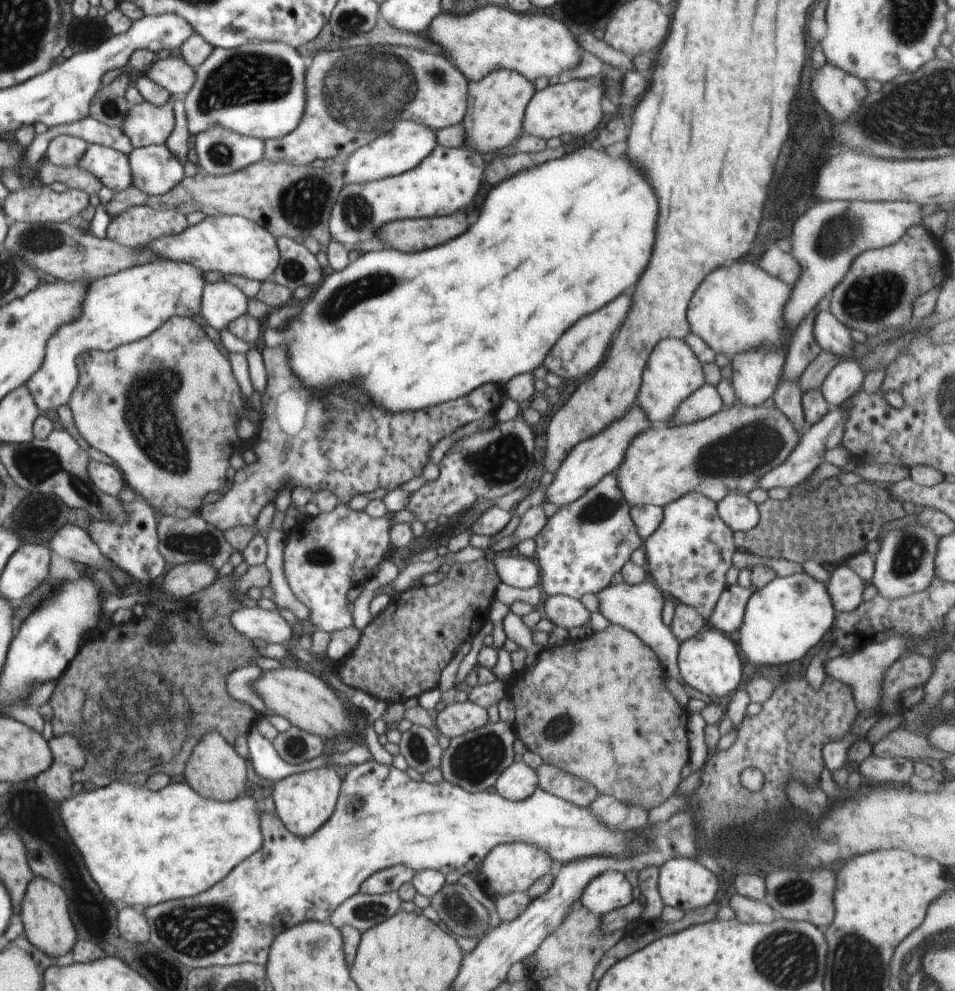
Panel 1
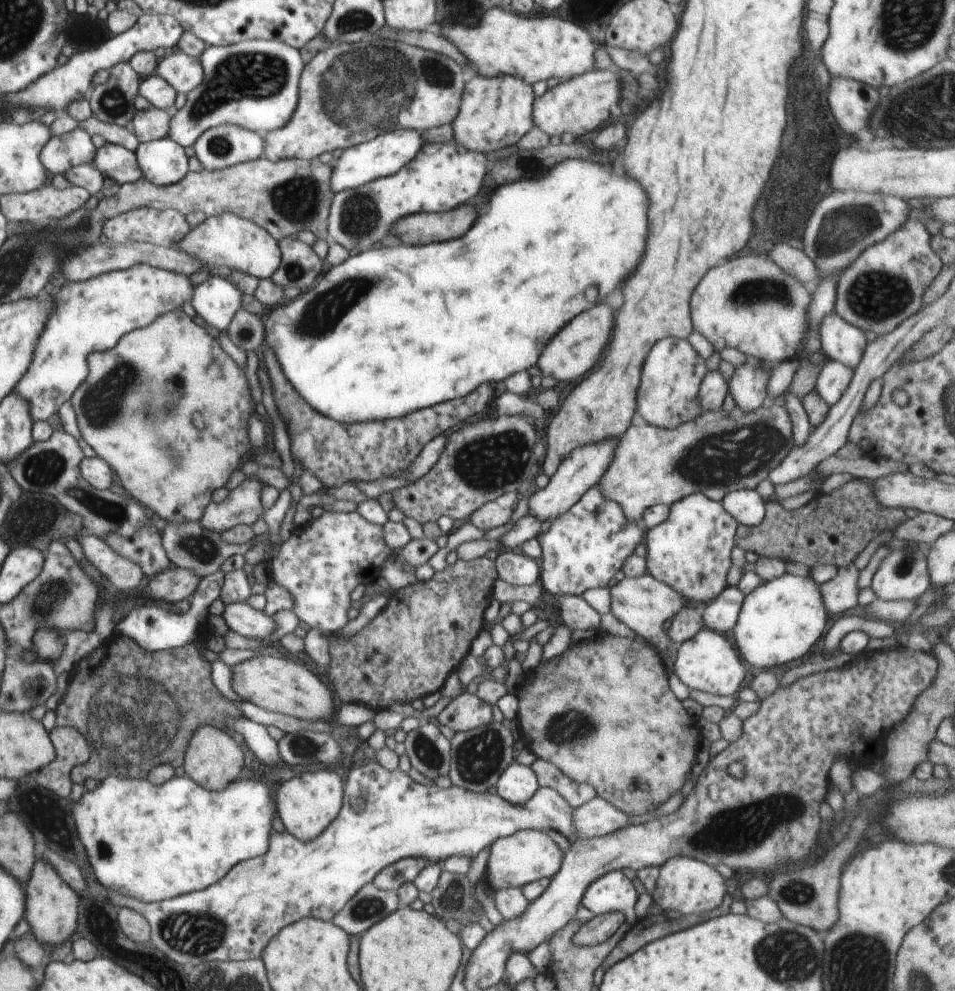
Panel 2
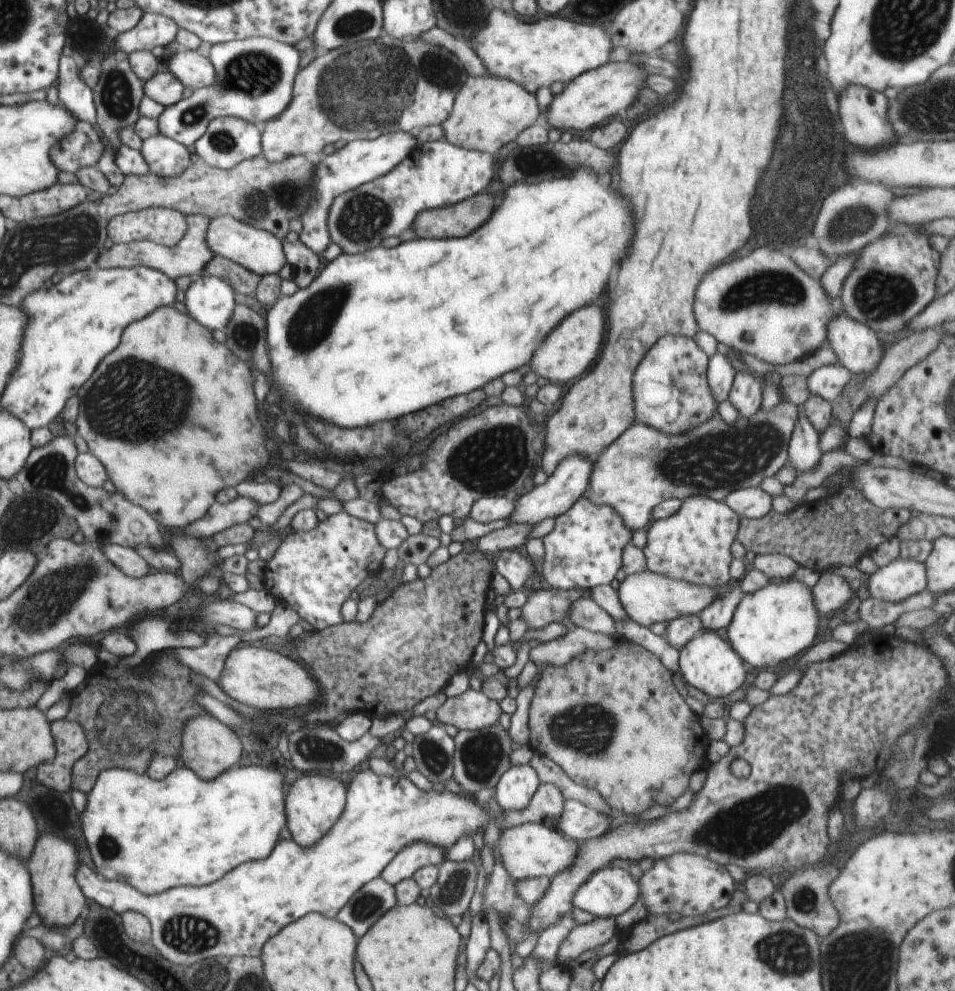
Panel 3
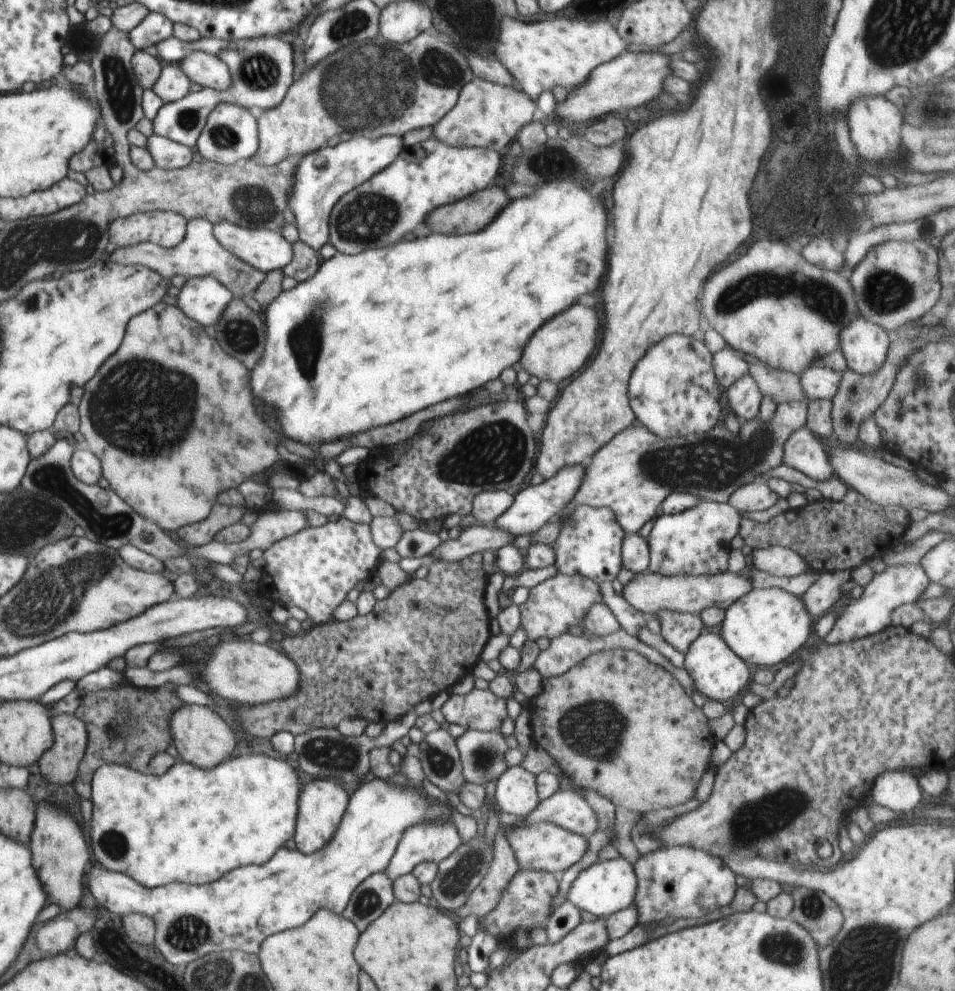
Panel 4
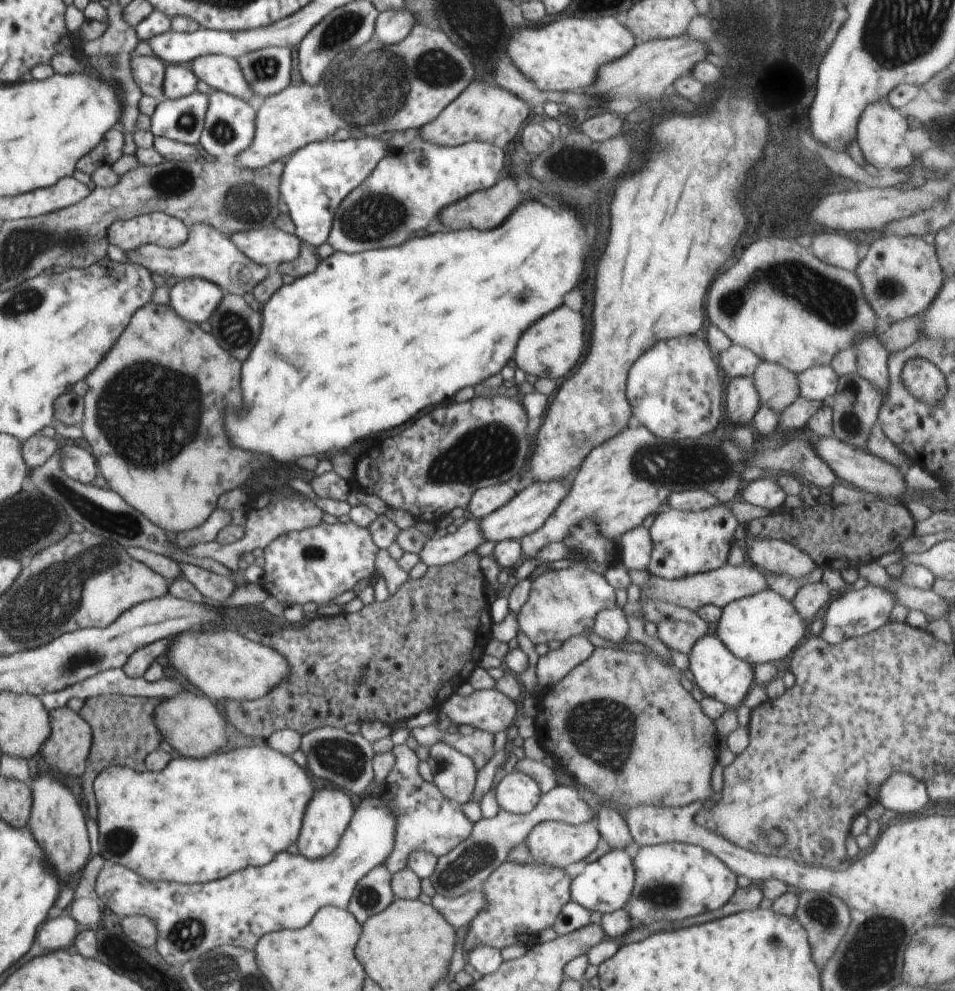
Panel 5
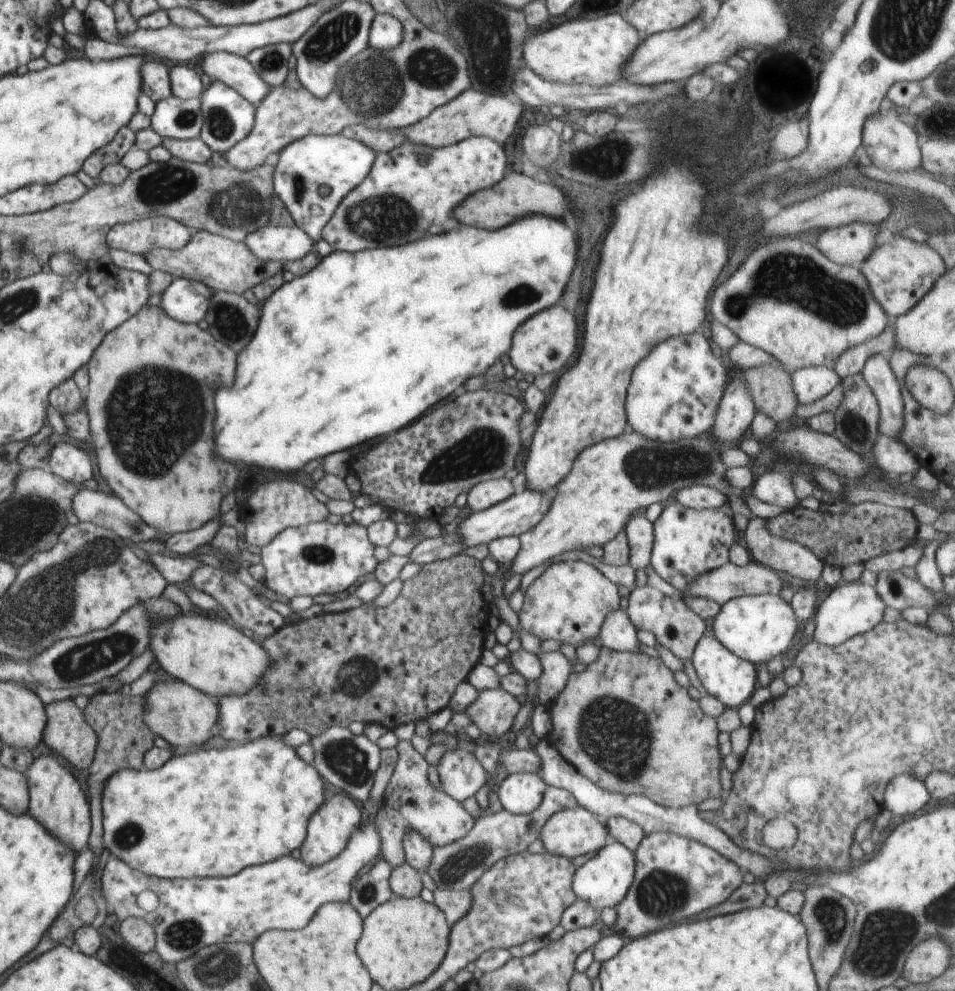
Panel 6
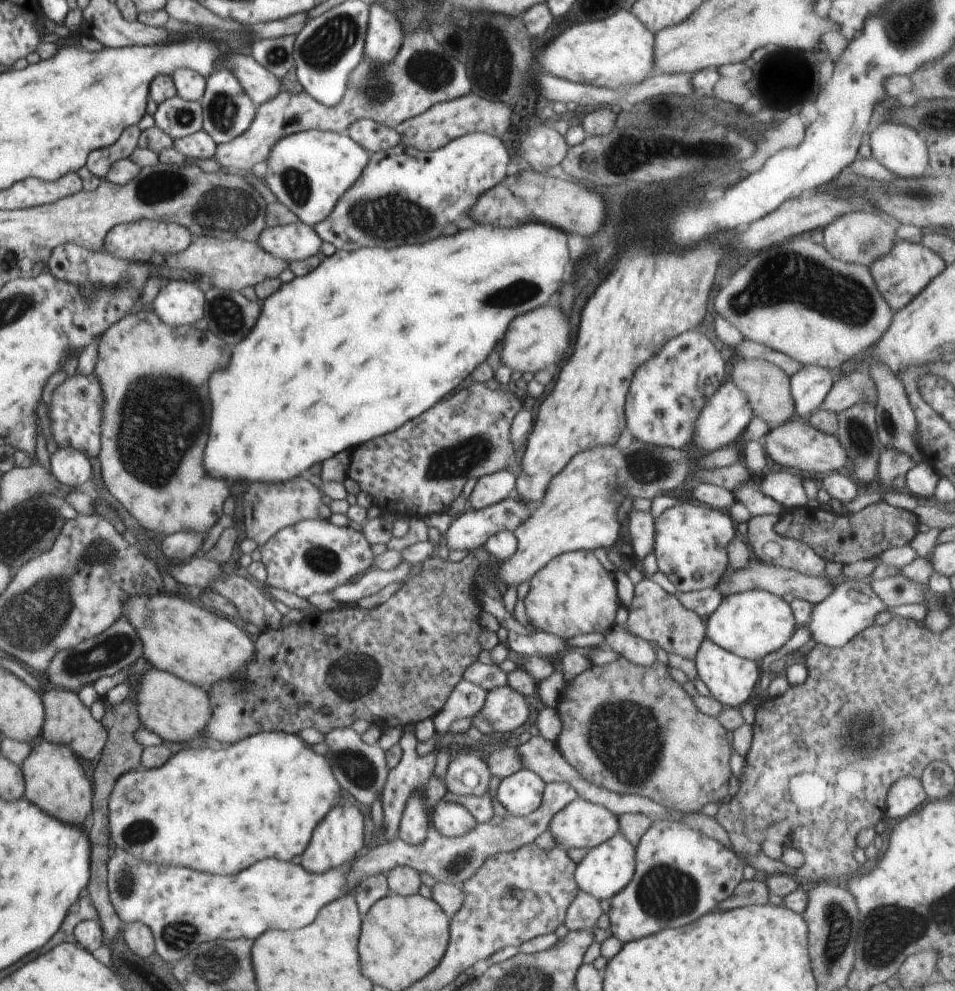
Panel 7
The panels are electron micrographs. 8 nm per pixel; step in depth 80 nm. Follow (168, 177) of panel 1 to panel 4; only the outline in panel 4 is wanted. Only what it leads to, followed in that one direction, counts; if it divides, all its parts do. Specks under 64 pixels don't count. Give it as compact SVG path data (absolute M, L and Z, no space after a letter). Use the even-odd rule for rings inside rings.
M160 135L147 137L145 148L149 150L155 166L164 170L181 169L192 162L191 148Z

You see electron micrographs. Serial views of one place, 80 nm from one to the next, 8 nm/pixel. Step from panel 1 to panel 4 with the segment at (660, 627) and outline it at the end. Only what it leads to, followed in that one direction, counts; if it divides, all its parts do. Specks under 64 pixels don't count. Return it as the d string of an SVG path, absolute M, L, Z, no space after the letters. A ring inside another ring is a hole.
M650 570L635 574L634 579L623 586L621 594L630 606L640 610L648 618L655 617L661 611L673 613L694 613L698 615L708 607L727 609L743 594L750 592L751 580L749 577L731 573L729 570L717 575L690 575L662 576Z

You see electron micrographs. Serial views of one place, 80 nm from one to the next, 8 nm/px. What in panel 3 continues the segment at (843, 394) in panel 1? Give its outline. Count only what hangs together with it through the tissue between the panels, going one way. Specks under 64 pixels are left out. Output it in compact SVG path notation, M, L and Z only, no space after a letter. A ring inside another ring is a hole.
M837 360L813 371L808 376L808 388L811 394L821 396L834 404L853 376L854 374Z

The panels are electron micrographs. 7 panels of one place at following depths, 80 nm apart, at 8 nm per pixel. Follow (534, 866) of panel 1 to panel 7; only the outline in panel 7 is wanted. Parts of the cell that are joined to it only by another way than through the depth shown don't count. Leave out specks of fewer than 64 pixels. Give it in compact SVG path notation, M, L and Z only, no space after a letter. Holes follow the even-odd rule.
M576 798L553 816L549 831L556 847L593 849L619 832L617 818L606 807Z

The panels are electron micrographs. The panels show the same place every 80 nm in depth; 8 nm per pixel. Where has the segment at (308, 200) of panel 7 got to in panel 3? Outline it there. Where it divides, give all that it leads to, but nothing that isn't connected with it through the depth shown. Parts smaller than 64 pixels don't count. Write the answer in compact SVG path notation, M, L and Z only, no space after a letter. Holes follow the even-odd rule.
M398 130L384 133L379 137L352 140L342 143L330 156L320 155L316 160L315 172L313 173L313 200L309 201L309 208L301 217L303 229L299 240L308 245L319 257L332 242L327 227L327 218L331 202L335 196L343 192L358 188L363 184L372 182L378 177L388 174L395 166L407 159L418 146L415 133Z

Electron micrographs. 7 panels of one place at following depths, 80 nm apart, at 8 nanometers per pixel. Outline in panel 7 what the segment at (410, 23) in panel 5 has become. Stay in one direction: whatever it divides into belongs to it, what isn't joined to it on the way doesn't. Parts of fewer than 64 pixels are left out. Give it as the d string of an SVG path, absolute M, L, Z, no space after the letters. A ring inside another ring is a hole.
M372 3L369 6L364 57L373 61L391 61L402 44L401 24L386 8Z

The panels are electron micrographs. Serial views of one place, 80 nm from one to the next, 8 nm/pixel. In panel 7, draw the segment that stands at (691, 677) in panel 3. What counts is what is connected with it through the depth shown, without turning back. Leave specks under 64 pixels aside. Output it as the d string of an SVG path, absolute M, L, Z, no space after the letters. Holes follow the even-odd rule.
M708 638L700 643L694 662L699 679L706 684L711 696L725 707L741 708L754 697L760 680L758 662L732 654Z

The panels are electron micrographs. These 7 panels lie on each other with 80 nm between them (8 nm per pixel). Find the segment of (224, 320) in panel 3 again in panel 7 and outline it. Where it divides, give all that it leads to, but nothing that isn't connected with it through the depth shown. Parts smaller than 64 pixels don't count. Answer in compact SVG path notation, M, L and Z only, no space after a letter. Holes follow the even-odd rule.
M170 281L153 301L153 311L173 327L194 325L203 317L205 290L196 283Z

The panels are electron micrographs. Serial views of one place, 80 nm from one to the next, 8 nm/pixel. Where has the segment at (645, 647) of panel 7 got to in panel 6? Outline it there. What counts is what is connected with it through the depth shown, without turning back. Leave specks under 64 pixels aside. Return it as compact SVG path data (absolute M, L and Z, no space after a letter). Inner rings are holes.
M618 607L604 617L601 624L597 642L615 651L640 653L637 630L632 624L626 610Z

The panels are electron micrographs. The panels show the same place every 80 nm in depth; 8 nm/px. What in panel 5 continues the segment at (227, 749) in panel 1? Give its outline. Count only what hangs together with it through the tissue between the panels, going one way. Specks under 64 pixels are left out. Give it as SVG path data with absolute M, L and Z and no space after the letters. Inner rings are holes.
M186 691L165 701L155 710L153 721L174 750L187 759L203 759L228 744L228 732L223 712L206 696Z

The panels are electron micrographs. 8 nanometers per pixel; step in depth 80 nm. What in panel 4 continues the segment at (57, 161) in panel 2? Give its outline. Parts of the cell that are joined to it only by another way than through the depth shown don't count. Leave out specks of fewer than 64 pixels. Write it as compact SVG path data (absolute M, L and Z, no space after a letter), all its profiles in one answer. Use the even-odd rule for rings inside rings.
M98 124L93 130L93 138L80 152L68 161L70 170L85 173L88 169L114 162L114 141L105 132L104 126Z

